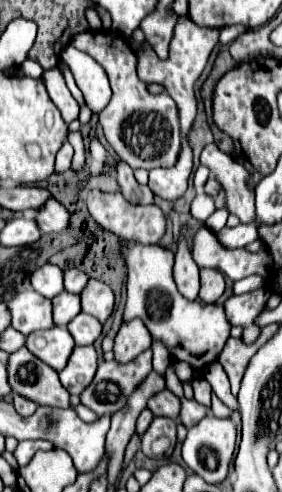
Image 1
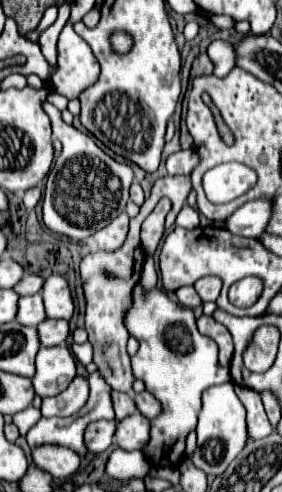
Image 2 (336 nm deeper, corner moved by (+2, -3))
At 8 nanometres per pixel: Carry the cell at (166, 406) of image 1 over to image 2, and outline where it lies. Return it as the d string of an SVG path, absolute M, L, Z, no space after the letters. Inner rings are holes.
M112 392L112 400L114 400L114 412L116 412L116 420L124 420L126 416L132 416L138 412L136 402L130 394L122 394L122 392Z

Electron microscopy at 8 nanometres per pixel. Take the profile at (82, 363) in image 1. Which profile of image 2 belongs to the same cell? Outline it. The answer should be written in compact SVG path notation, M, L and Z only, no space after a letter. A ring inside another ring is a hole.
M66 344L42 348L36 356L34 390L40 398L56 396L76 378L76 360Z

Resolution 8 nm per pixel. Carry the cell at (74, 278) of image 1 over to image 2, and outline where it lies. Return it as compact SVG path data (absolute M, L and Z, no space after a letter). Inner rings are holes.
M26 274L22 284L18 284L18 288L14 288L20 296L28 296L28 294L38 294L42 292L44 286L44 278L36 276L36 274Z

